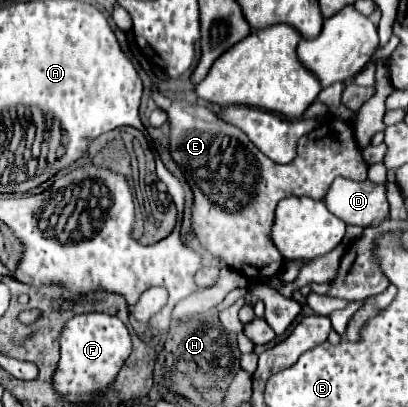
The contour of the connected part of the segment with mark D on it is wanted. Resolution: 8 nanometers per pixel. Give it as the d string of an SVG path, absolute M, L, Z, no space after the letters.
M334 179L330 191L324 197L330 213L340 217L346 225L368 227L374 219L388 217L388 199L384 185L372 181Z

